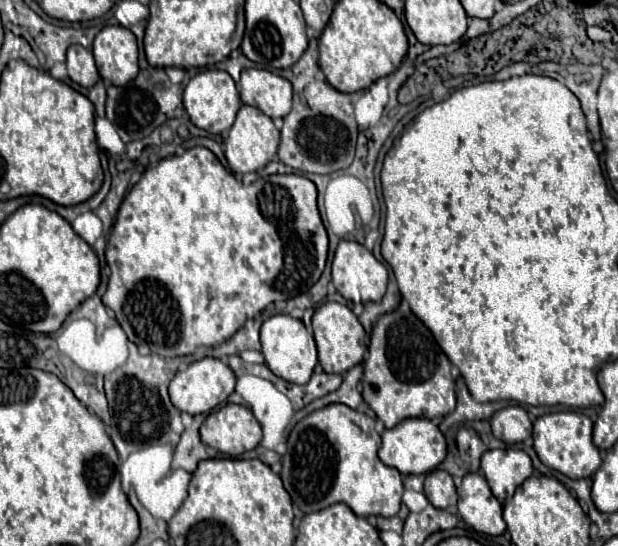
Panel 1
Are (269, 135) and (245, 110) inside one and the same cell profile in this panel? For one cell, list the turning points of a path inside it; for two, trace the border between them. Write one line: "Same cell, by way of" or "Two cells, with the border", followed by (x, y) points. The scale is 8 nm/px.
Same cell, by way of (266, 123)

